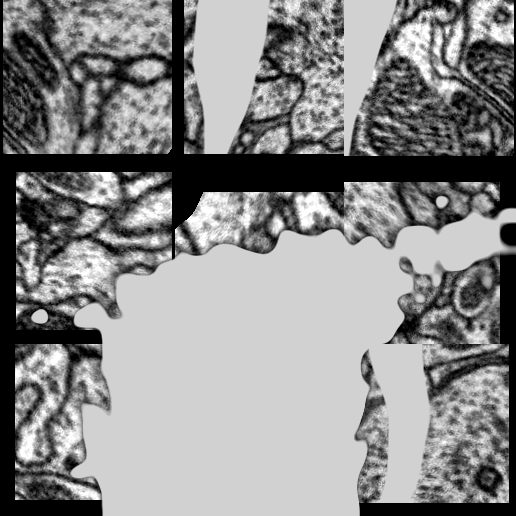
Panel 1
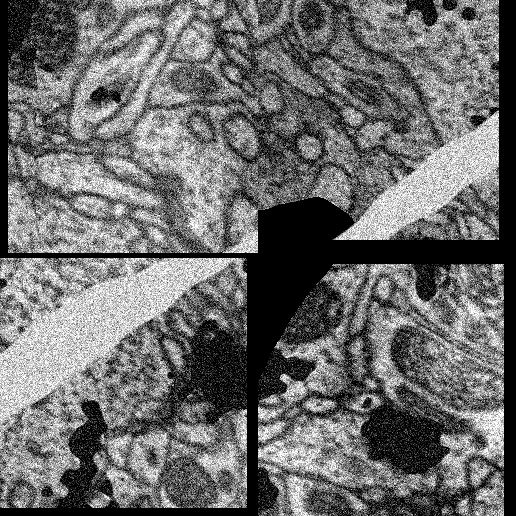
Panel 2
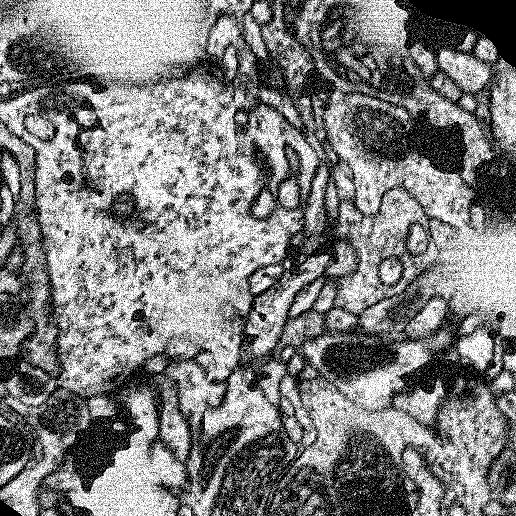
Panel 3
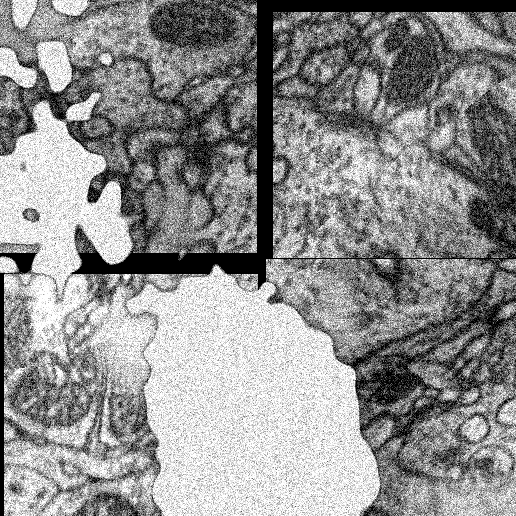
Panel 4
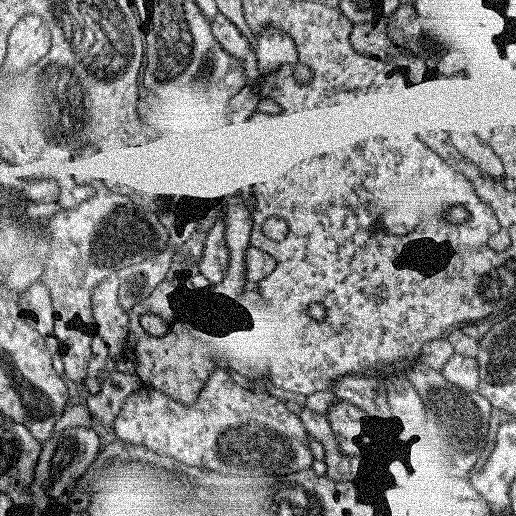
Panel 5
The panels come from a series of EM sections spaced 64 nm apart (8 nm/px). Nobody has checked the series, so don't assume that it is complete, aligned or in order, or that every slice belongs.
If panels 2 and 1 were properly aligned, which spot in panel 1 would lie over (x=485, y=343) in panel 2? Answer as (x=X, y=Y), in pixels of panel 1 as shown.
(x=484, y=111)

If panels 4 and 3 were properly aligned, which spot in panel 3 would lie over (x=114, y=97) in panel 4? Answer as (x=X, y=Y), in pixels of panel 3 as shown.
(x=397, y=234)

